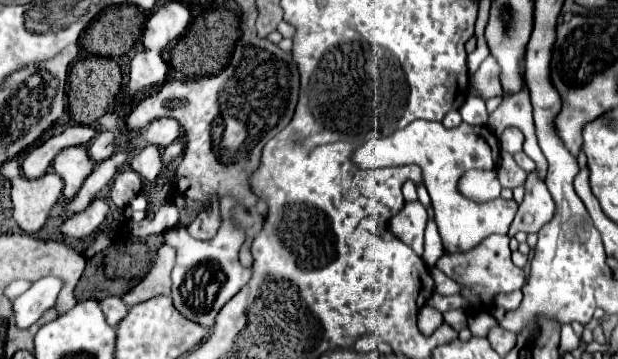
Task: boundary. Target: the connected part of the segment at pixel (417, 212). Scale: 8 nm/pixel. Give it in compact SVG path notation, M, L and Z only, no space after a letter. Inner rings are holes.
M415 201L415 203L405 203L403 211L399 211L391 219L387 229L395 237L401 237L401 241L407 243L417 255L423 255L425 225L427 225L427 211L419 201Z

